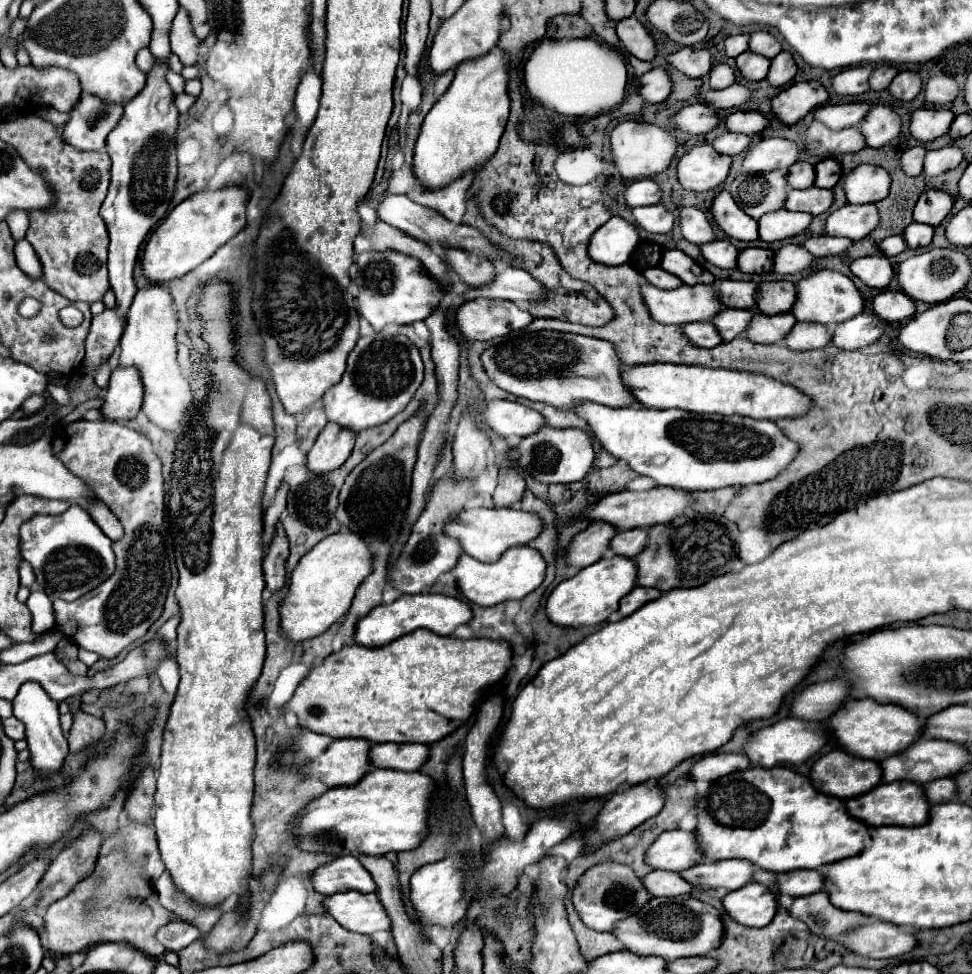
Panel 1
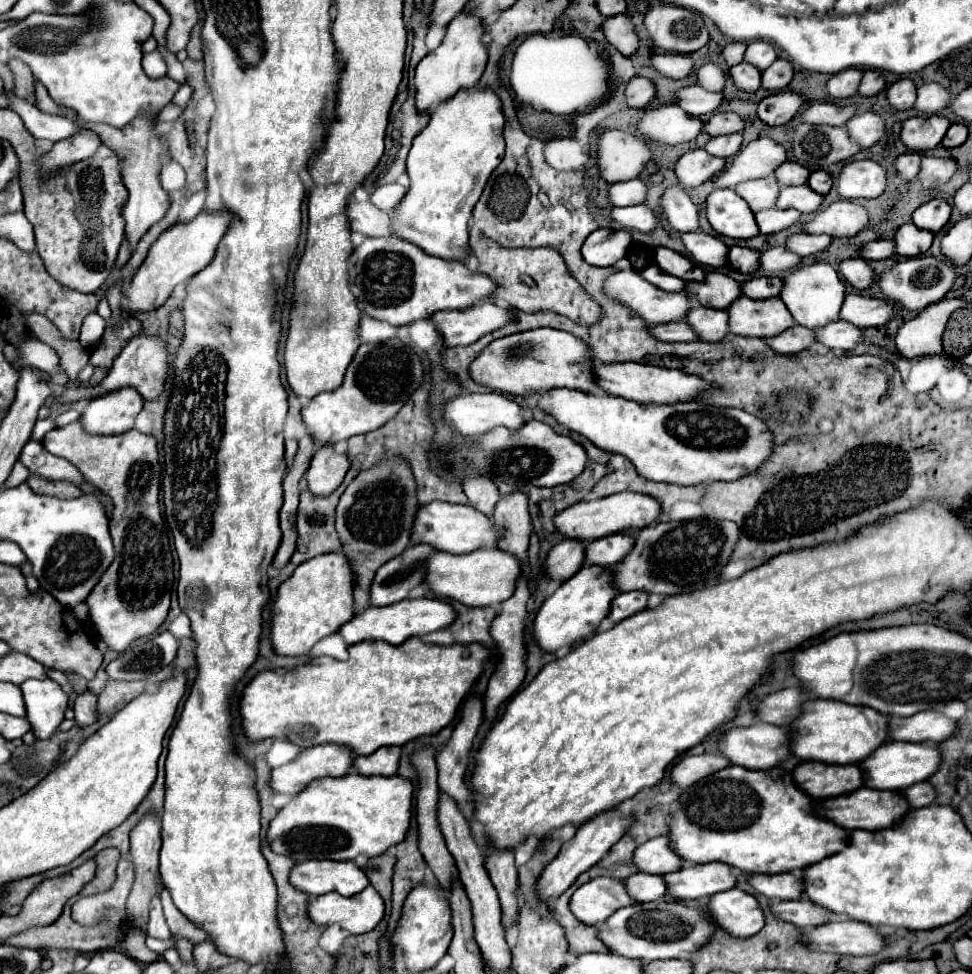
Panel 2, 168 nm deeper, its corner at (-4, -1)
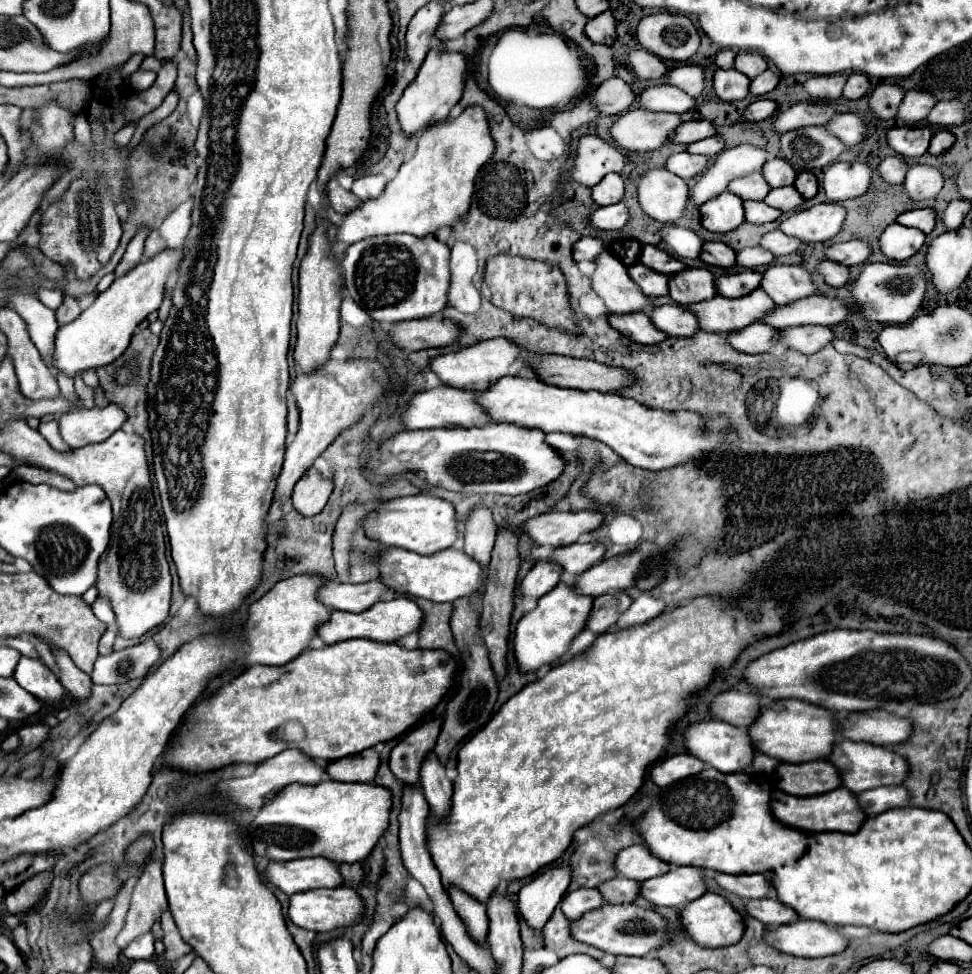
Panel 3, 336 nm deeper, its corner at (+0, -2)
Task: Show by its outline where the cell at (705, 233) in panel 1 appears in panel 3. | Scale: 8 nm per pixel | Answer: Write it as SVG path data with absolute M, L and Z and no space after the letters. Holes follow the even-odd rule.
M652 170L640 178L638 202L648 216L662 224L674 224L686 208L688 186L666 170Z

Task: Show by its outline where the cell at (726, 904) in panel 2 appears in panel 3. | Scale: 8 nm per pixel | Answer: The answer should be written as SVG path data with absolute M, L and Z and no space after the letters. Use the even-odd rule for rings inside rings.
M706 892L680 910L682 926L704 948L736 944L744 934L744 918L720 894Z

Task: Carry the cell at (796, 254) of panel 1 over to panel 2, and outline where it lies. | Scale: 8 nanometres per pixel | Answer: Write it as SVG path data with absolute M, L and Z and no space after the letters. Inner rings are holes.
M770 247L760 253L760 267L766 271L790 271L800 263L796 253L788 251L786 247Z

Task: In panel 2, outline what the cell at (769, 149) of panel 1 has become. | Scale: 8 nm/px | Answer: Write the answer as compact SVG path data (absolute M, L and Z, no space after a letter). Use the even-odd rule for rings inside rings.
M768 137L750 141L746 147L742 147L734 155L730 167L726 165L720 171L714 185L720 189L734 189L742 181L768 177L786 159L788 159L786 149L780 143L776 143Z

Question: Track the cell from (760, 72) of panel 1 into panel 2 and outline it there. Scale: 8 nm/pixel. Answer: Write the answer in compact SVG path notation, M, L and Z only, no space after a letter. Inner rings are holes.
M738 63L738 65L734 65L730 71L728 71L728 75L732 77L732 81L734 81L734 85L738 87L738 89L742 89L742 91L748 91L748 93L754 93L754 91L758 91L758 87L760 87L760 71L756 69L756 67L752 67L752 65L748 65L748 63Z

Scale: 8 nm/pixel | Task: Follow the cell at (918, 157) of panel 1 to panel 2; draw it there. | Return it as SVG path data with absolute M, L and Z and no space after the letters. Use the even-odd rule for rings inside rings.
M910 151L910 153L904 153L904 155L898 155L896 159L894 159L894 167L896 167L896 171L898 171L898 175L902 177L902 179L906 179L906 181L910 181L910 179L914 179L916 175L918 175L918 171L920 171L920 153L914 153L914 151Z

